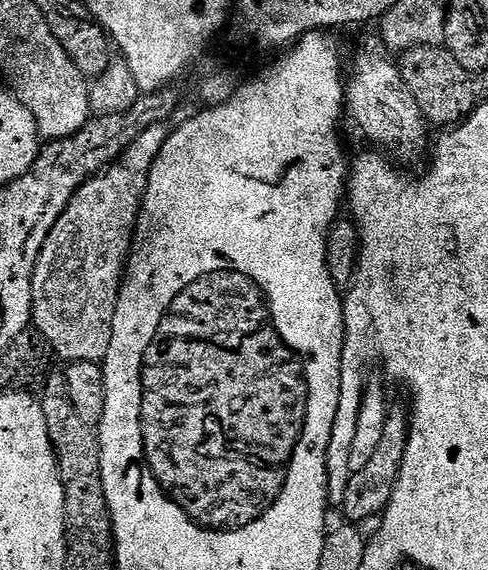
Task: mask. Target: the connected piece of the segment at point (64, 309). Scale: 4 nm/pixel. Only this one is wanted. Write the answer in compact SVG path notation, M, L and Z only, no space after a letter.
M91 185L90 187L81 186L77 193L73 196L69 205L62 215L54 223L53 229L49 233L49 237L46 238L39 246L40 254L34 257L34 264L31 266L32 270L32 316L40 322L43 340L47 342L55 342L55 356L62 359L65 357L65 362L71 363L73 361L91 361L93 357L99 357L100 353L105 351L104 344L108 342L108 328L109 328L109 314L110 305L113 298L113 294L120 292L120 286L122 284L122 278L126 272L126 266L128 263L128 254L132 248L132 239L129 236L130 231L136 231L136 218L140 216L140 202L141 198L130 197L130 207L114 207L114 205L106 205L104 199L102 203L98 201L98 197L94 197L96 191L96 185Z

